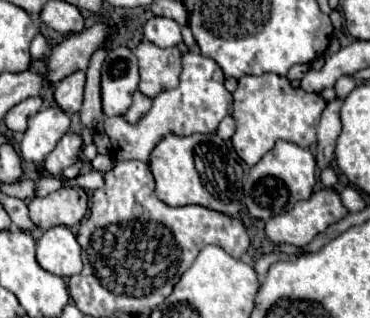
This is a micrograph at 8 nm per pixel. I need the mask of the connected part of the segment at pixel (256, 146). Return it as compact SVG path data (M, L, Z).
M273 73L265 75L243 75L239 87L233 93L233 119L237 121L237 131L231 137L237 155L247 163L255 165L269 149L273 149L277 139L297 143L301 147L311 147L317 143L317 127L325 99L319 93L305 93L303 89L291 87L287 77Z

